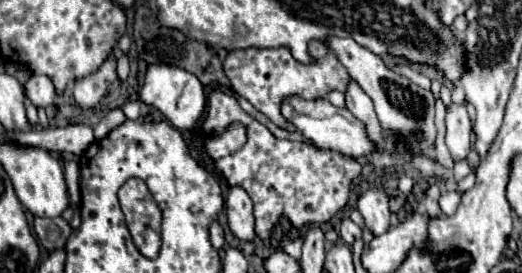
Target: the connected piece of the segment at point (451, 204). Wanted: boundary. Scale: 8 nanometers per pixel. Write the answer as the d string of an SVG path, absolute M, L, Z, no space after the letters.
M442 193L440 197L440 207L442 207L442 213L444 215L454 215L456 209L458 209L458 203L460 203L460 195L458 193Z

